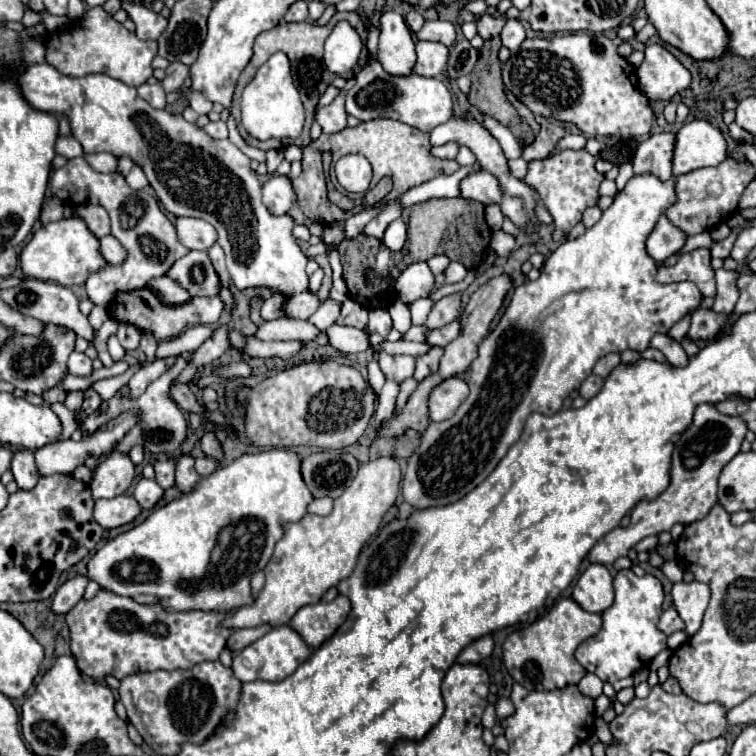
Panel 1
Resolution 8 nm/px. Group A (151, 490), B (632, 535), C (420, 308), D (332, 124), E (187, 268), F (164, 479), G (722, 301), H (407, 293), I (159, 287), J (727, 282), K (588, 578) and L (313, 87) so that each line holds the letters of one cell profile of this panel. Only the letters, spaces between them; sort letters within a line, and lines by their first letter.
A
B
C
D
E
F
G J
H
I
K
L

